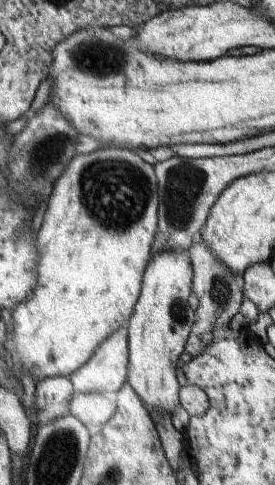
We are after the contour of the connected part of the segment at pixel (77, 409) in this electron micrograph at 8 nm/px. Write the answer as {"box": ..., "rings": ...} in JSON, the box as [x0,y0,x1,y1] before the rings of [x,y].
{"box":[69,393,117,425],"rings":[[[75,393],[69,399],[69,413],[84,425],[93,425],[103,420],[107,422],[117,410],[117,404],[103,394]]]}

